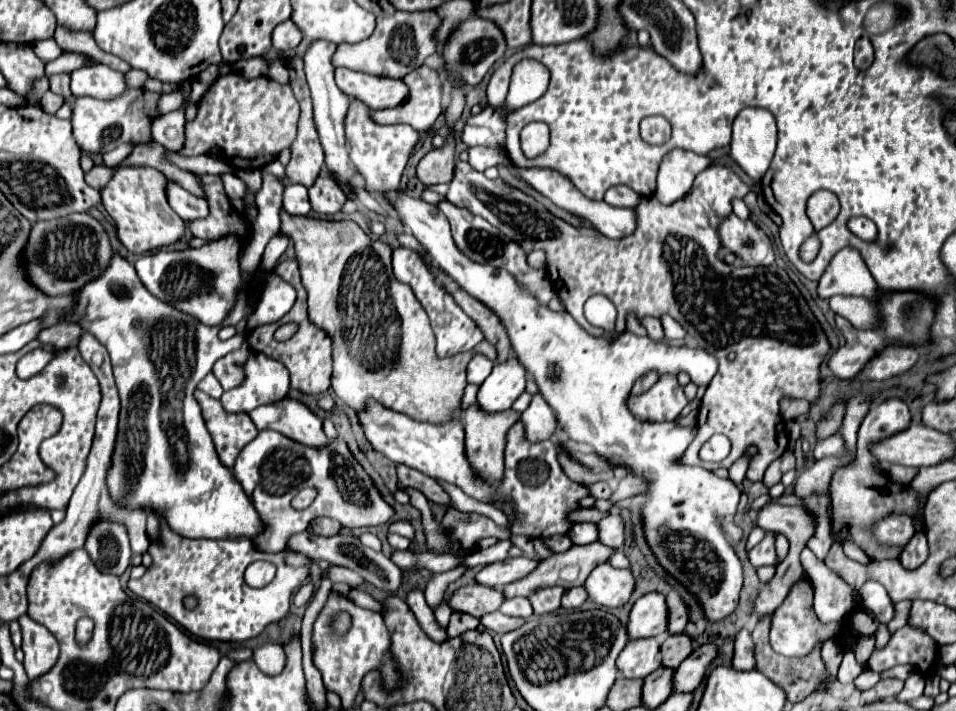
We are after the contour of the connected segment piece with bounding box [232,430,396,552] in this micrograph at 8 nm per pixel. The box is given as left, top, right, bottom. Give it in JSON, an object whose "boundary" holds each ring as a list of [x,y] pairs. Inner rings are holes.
{"boundary":[[[264,430],[244,446],[236,458],[232,472],[252,500],[256,512],[260,514],[260,520],[264,520],[264,528],[260,536],[256,536],[256,548],[262,552],[284,550],[288,536],[304,532],[308,524],[320,516],[338,520],[344,528],[354,530],[386,524],[396,514],[374,486],[374,480],[348,450],[344,440],[338,440],[338,454],[334,454],[330,444],[326,448],[308,448],[304,444],[288,440],[288,436],[280,432]],[[308,486],[316,488],[318,496],[310,508],[298,512],[290,506],[290,500]]]}

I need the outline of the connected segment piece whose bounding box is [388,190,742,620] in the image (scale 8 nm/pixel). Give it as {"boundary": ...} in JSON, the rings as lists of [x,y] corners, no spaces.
{"boundary":[[[402,190],[392,192],[388,200],[400,222],[426,248],[432,262],[500,316],[520,364],[534,376],[540,394],[556,412],[568,438],[590,444],[600,456],[618,458],[628,470],[648,480],[642,516],[646,540],[658,562],[698,596],[710,620],[720,620],[734,612],[742,588],[742,564],[732,544],[722,536],[716,516],[736,514],[740,500],[738,486],[730,478],[718,478],[710,470],[678,462],[694,440],[697,426],[680,427],[674,421],[643,422],[632,416],[626,406],[632,386],[648,372],[656,372],[658,376],[686,372],[698,386],[708,386],[718,370],[716,356],[704,348],[654,344],[650,338],[632,332],[620,334],[612,344],[606,338],[594,338],[568,312],[552,312],[536,304],[506,270],[468,260],[456,248],[450,236],[450,224],[436,206],[420,198],[414,200]]]}

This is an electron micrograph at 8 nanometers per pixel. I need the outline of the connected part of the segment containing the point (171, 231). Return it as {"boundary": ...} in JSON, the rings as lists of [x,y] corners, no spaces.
{"boundary":[[[118,168],[112,180],[102,188],[102,202],[108,216],[118,228],[120,242],[132,254],[146,254],[170,244],[176,244],[186,234],[186,222],[172,212],[164,196],[168,178],[156,168]]]}

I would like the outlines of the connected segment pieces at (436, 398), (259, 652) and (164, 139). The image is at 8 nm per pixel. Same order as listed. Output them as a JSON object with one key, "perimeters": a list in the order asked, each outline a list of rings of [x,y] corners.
{"perimeters":[[[[280,208],[280,236],[294,242],[296,262],[300,266],[302,284],[308,292],[308,316],[314,326],[328,332],[332,338],[332,390],[354,412],[360,412],[364,404],[374,398],[412,420],[446,424],[448,420],[460,420],[462,394],[466,388],[466,364],[472,352],[456,354],[452,358],[438,358],[434,352],[434,334],[420,302],[414,298],[408,284],[400,284],[392,276],[390,254],[386,242],[372,238],[352,220],[322,220],[310,216],[288,216]]],[[[270,640],[252,650],[252,660],[264,674],[278,674],[284,668],[286,656],[284,656],[282,646],[278,642]]],[[[186,104],[174,112],[168,112],[160,118],[156,118],[152,124],[153,140],[168,151],[178,152],[183,148],[185,142],[184,124],[186,124],[184,110],[186,110]]]]}

